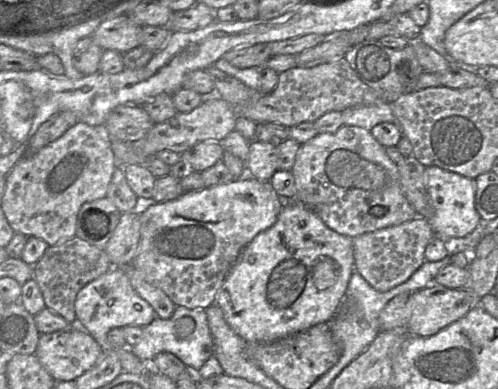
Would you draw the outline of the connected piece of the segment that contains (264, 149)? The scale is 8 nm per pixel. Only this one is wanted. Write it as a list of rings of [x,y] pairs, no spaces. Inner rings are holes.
[[[253,140],[245,166],[251,177],[260,181],[270,181],[278,170],[277,145]]]

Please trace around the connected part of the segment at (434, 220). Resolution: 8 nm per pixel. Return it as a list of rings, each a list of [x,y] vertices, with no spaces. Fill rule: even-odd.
[[[431,166],[425,169],[425,182],[433,207],[433,214],[427,220],[436,237],[442,239],[465,237],[477,228],[481,217],[475,208],[475,179]]]

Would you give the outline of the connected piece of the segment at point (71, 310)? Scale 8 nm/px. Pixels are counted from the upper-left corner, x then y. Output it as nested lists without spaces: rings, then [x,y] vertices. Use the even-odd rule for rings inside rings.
[[[74,236],[73,238],[49,246],[42,257],[33,265],[33,278],[36,280],[45,306],[61,315],[71,325],[77,325],[75,300],[78,292],[89,282],[97,279],[113,268],[104,249],[97,248]]]

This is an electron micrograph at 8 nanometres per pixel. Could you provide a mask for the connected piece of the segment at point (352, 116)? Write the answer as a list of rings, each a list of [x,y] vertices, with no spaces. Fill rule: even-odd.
[[[380,103],[370,106],[353,106],[342,111],[343,126],[357,126],[372,131],[383,122],[397,124],[391,104]]]

